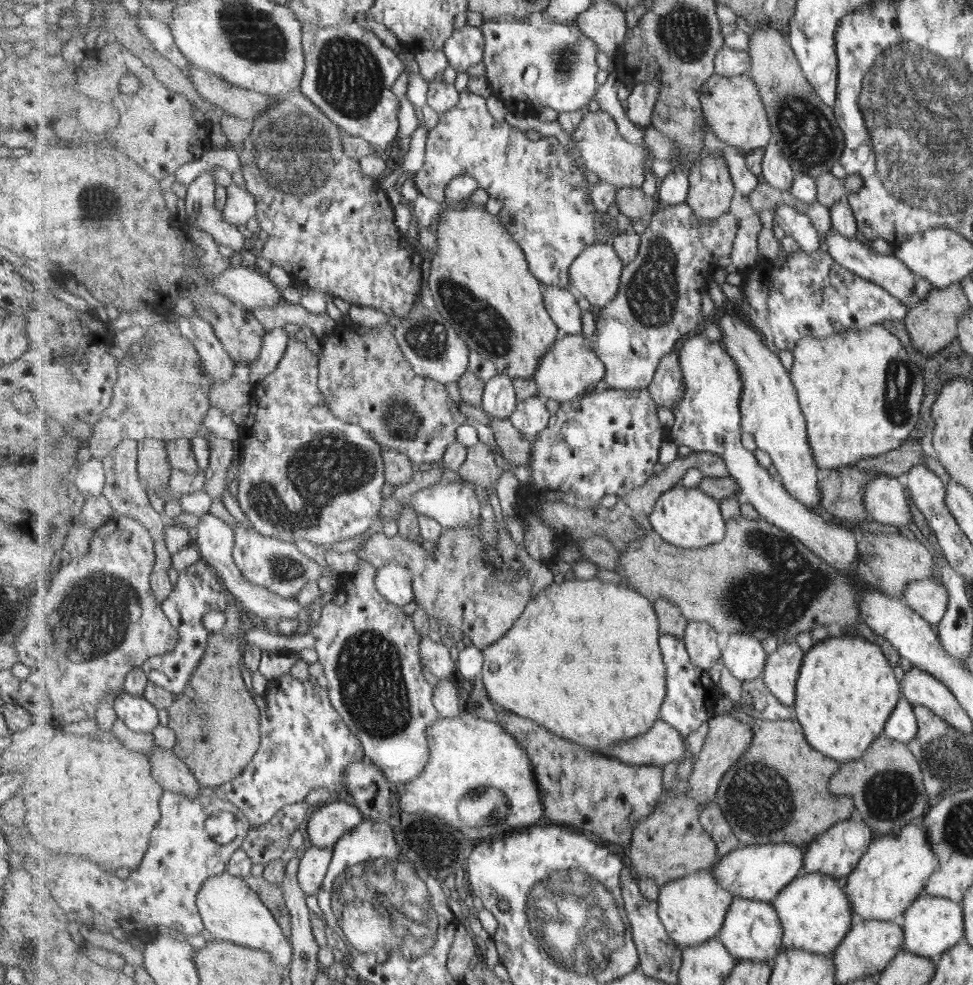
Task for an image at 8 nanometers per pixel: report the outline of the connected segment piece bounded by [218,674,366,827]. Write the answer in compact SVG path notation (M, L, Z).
M287 674L269 680L264 697L267 705L261 713L262 741L259 750L236 779L218 788L222 797L231 801L245 814L251 827L266 826L288 805L305 801L311 790L325 788L337 794L344 792L348 766L357 764L366 757L360 737L348 727L341 713L333 706L327 686L311 684L307 680L301 681Z

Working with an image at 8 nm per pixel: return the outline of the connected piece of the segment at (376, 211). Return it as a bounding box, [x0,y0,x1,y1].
[241,94,423,318]

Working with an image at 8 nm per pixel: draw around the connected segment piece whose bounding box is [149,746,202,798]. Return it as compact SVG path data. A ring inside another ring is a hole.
M154 746L149 754L152 773L157 782L164 785L165 791L184 792L185 796L199 796L201 783L192 773L190 766L175 750Z

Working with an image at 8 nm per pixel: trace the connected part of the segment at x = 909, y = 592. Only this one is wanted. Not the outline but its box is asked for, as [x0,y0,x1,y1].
[902,578,948,626]

